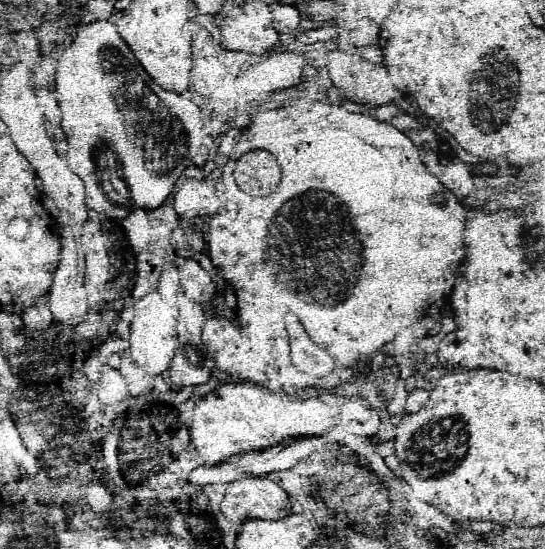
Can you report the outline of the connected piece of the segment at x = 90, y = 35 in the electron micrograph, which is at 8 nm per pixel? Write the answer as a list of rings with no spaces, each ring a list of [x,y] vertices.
[[[98,19],[84,25],[78,35],[73,37],[62,51],[54,75],[54,89],[58,97],[58,105],[62,109],[60,127],[66,137],[66,163],[70,169],[84,181],[86,185],[86,205],[100,213],[98,199],[98,155],[106,153],[106,145],[118,155],[124,177],[128,181],[132,199],[140,207],[158,207],[172,191],[178,177],[192,165],[198,147],[204,143],[204,131],[200,121],[200,107],[186,95],[164,91],[156,85],[140,61],[130,51],[130,77],[128,77],[128,45],[118,35],[114,23],[110,19]]]

